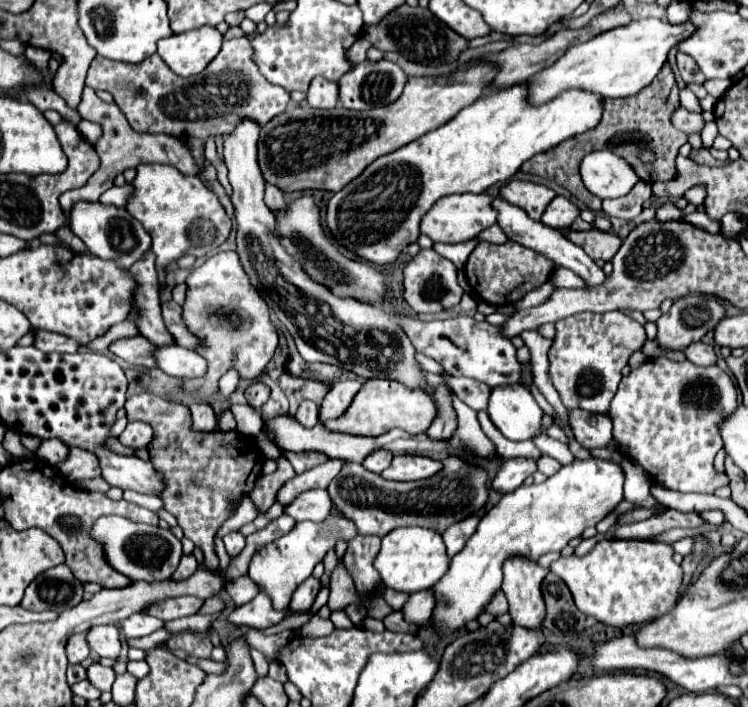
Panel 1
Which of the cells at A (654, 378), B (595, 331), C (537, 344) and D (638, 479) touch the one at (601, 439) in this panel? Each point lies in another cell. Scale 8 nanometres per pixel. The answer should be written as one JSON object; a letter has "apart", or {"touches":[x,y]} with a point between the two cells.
{"A":{"touches":[612,425]},"B":{"touches":[586,411]},"C":{"touches":[568,418]},"D":"apart"}

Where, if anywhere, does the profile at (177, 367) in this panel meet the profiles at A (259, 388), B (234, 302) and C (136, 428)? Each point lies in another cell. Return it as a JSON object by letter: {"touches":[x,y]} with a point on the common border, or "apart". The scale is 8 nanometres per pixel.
{"A":"apart","B":{"touches":[207,367]},"C":"apart"}

